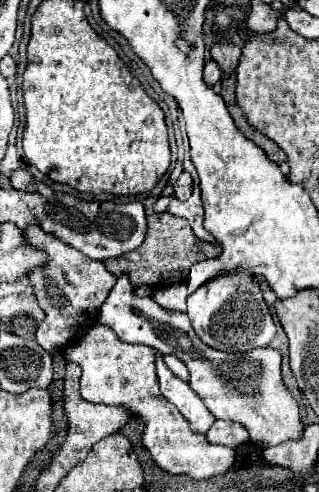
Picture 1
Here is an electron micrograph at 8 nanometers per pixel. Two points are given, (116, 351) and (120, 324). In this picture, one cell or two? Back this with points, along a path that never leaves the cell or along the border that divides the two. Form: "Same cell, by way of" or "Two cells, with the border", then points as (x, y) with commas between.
Two cells, with the border (97, 321), (115, 332), (116, 337), (121, 342), (144, 344), (151, 346), (156, 351)

